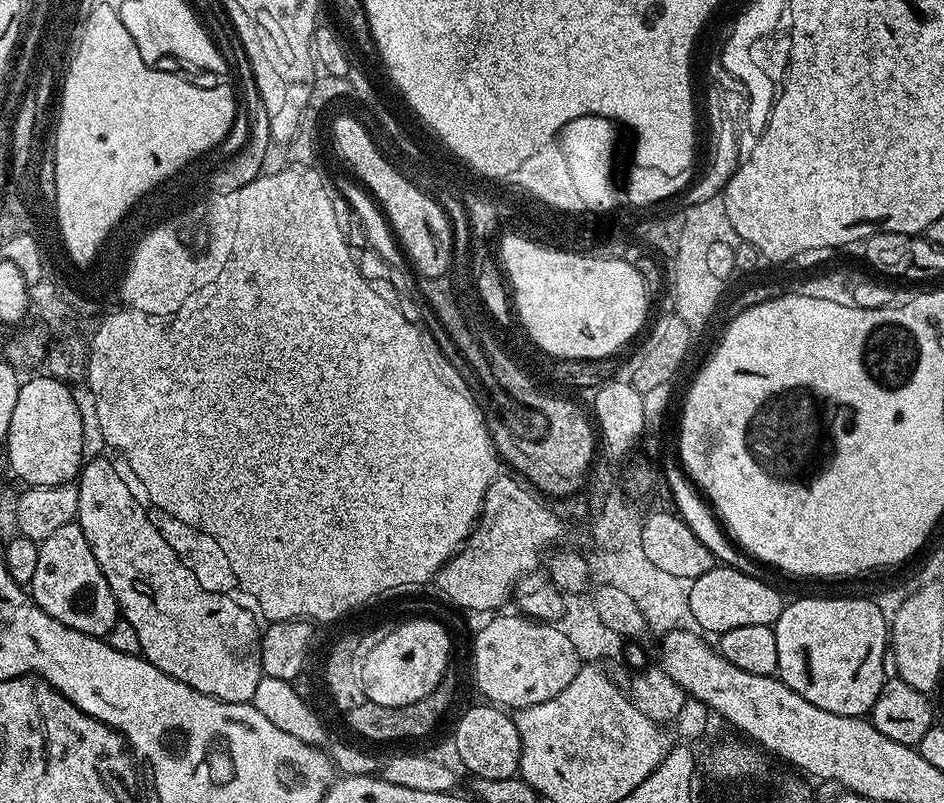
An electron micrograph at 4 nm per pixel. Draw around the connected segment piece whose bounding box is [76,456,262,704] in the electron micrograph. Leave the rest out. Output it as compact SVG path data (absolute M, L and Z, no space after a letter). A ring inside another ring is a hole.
M104 456L91 460L92 457L83 465L78 477L80 494L76 520L82 534L86 534L86 542L90 542L90 550L94 550L94 558L114 594L119 615L130 622L138 634L140 655L158 666L162 674L178 678L178 682L186 682L186 686L216 700L231 704L251 702L262 675L262 629L254 626L254 621L248 620L248 612L240 612L236 604L228 604L228 600L220 600L220 596L204 596L204 592L196 588L196 580L192 580L192 576L176 564L176 556L164 548L164 540L152 532L152 524L144 520L144 512L132 504L128 488L124 488L124 484L120 484L120 476L116 476L113 461Z

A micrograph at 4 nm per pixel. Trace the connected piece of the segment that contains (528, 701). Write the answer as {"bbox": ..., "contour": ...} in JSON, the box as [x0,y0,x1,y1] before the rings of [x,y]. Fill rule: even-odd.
{"bbox":[472,614,582,710],"contour":[[[496,614],[491,617],[492,620],[480,633],[476,636],[476,641],[472,644],[472,672],[476,675],[476,688],[481,692],[485,701],[491,702],[493,705],[499,706],[505,710],[519,710],[529,708],[530,706],[538,706],[538,702],[550,702],[558,694],[562,694],[562,690],[566,690],[566,686],[570,686],[570,681],[573,680],[574,674],[578,674],[578,670],[582,666],[582,659],[579,653],[576,652],[574,645],[566,638],[562,631],[557,628],[557,625],[552,622],[537,622],[534,619],[529,619],[523,614],[515,614],[516,616],[500,616],[504,614]]]}

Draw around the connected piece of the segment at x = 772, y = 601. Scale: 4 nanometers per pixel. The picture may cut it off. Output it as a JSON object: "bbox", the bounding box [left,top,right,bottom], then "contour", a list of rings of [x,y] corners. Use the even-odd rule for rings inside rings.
{"bbox":[686,566,786,634],"contour":[[[714,566],[702,574],[702,578],[691,581],[686,588],[686,599],[690,613],[696,619],[697,629],[713,634],[734,630],[738,626],[775,625],[786,603],[785,597],[780,597],[779,590],[771,588],[764,578],[723,566]]]}

